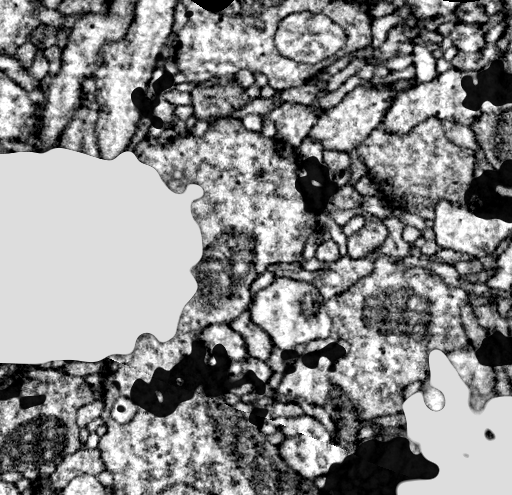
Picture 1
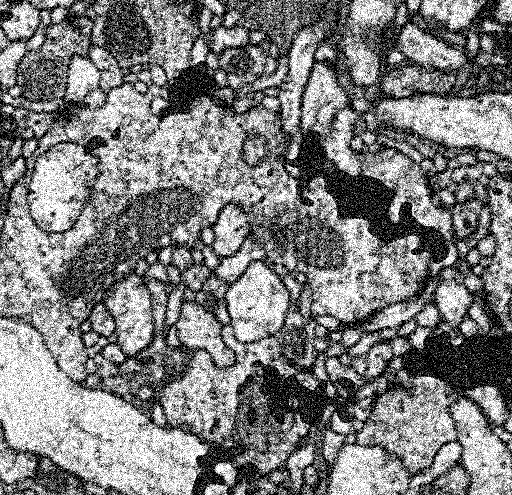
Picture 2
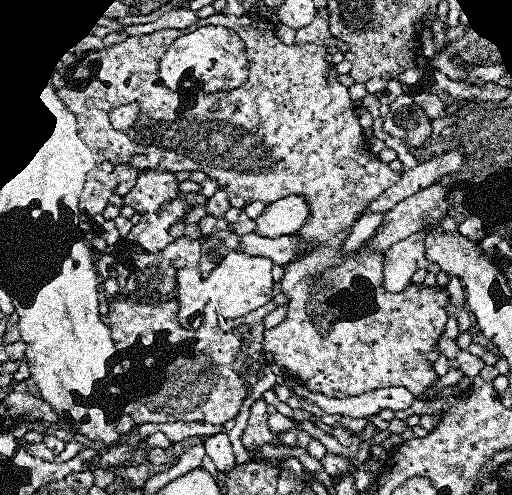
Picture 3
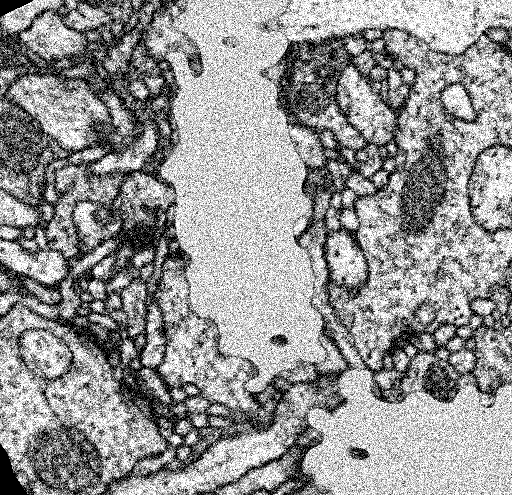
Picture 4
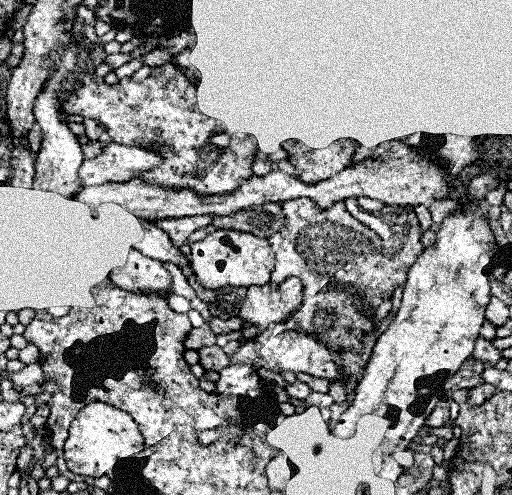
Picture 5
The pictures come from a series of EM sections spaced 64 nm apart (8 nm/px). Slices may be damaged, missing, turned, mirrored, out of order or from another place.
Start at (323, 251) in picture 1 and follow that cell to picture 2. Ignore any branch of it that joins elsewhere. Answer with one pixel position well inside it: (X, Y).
(322, 338)

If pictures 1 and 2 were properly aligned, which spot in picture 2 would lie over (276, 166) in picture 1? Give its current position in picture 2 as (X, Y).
(404, 281)

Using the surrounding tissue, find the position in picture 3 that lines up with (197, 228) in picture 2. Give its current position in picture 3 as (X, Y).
(256, 192)

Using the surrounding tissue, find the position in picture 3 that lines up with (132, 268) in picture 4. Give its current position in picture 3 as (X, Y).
(334, 447)

